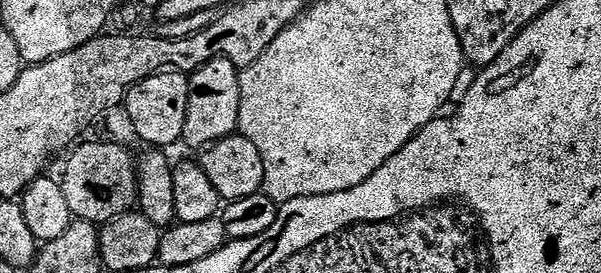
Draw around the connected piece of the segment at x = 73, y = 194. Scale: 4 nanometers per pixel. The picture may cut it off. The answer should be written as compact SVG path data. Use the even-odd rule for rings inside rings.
M86 142L70 151L71 159L63 170L61 185L65 201L76 219L106 224L136 205L137 162L134 157L131 159L125 147L115 142Z

